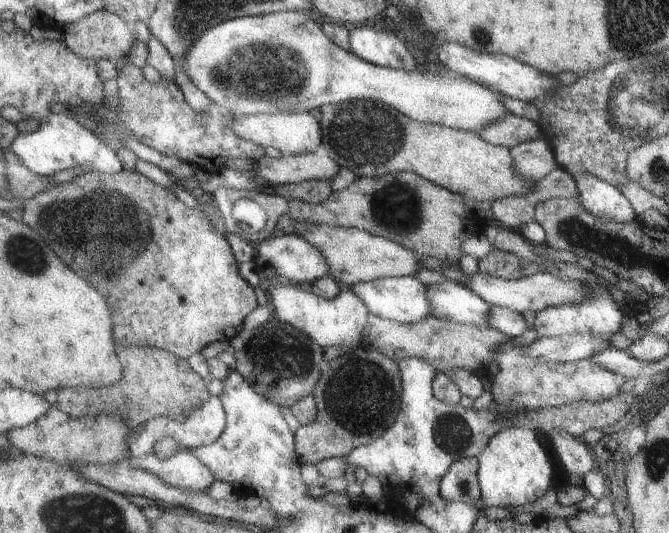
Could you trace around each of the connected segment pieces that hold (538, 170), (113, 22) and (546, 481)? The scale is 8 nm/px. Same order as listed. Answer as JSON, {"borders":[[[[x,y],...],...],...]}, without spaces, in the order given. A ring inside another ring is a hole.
{"borders":[[[[535,140],[535,142],[525,142],[513,148],[515,164],[519,166],[519,172],[527,176],[533,182],[539,182],[541,178],[549,176],[557,166],[557,154],[545,140]]],[[[99,10],[99,12],[93,12],[91,16],[79,20],[77,24],[69,24],[67,26],[67,32],[63,32],[63,42],[73,50],[77,52],[79,56],[87,58],[87,60],[119,60],[123,56],[129,54],[129,50],[133,48],[135,44],[135,32],[133,32],[133,24],[129,24],[125,18],[117,16],[115,12],[109,12],[109,10]]],[[[505,428],[491,444],[479,454],[479,482],[483,488],[483,500],[489,508],[513,508],[519,510],[527,504],[541,500],[553,484],[553,466],[531,428]]]]}

